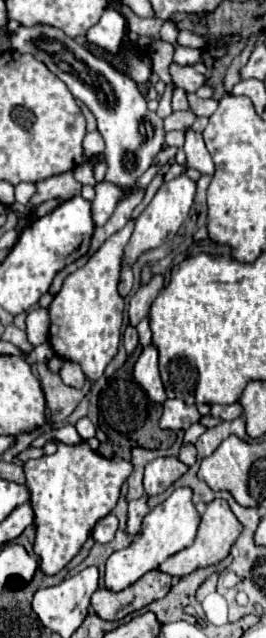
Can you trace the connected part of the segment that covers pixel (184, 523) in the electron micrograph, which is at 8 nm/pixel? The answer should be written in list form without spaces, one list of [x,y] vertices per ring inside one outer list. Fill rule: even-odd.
[[[179,487],[175,489],[161,505],[149,511],[149,515],[141,523],[141,533],[137,533],[127,549],[115,551],[107,559],[107,573],[105,573],[105,587],[111,591],[121,591],[141,579],[145,573],[157,569],[165,559],[175,555],[177,551],[193,545],[199,527],[199,513],[191,501],[191,489]]]

